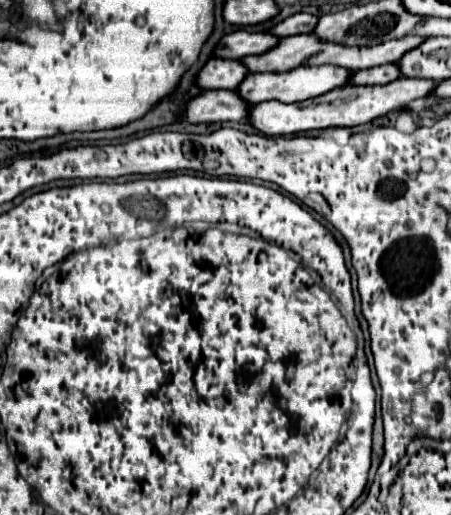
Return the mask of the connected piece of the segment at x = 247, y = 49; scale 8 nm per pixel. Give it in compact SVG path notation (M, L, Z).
M238 30L222 38L222 50L218 50L216 56L242 60L252 54L264 54L264 50L272 50L274 46L278 46L278 42L280 38L270 32Z

